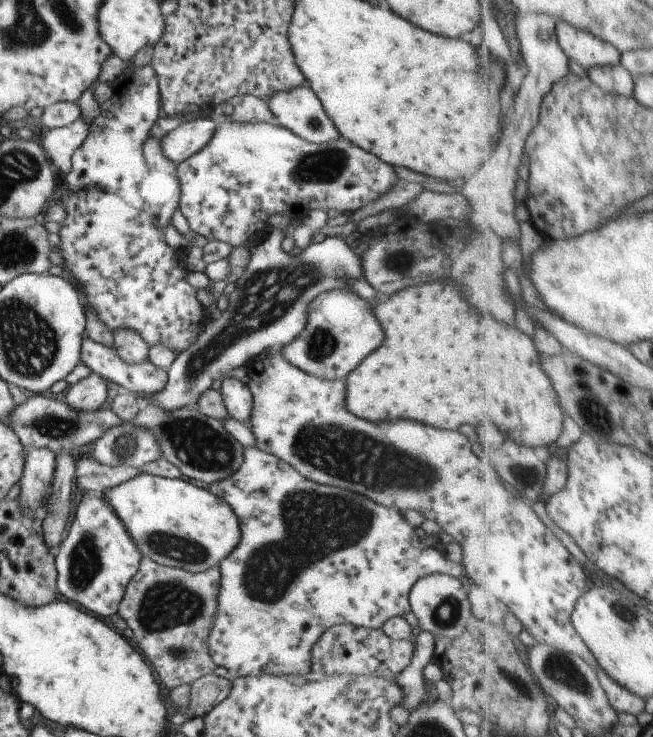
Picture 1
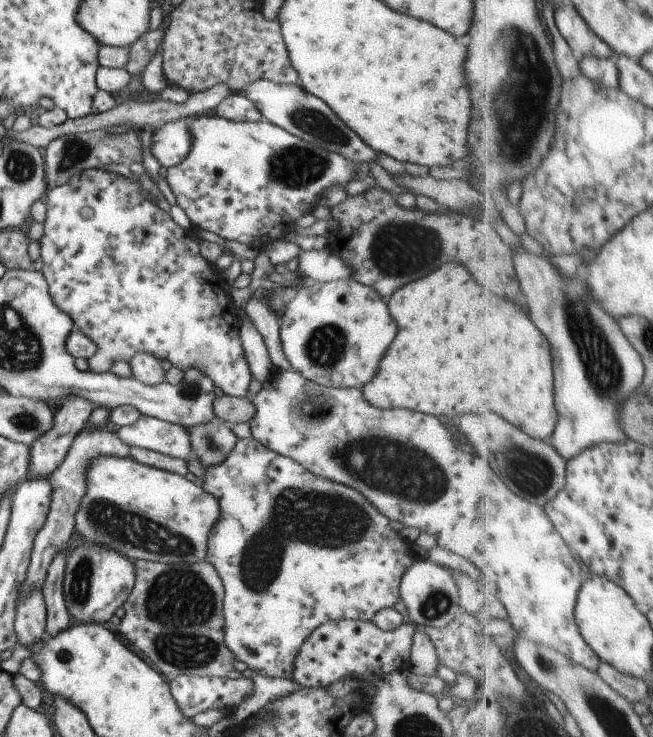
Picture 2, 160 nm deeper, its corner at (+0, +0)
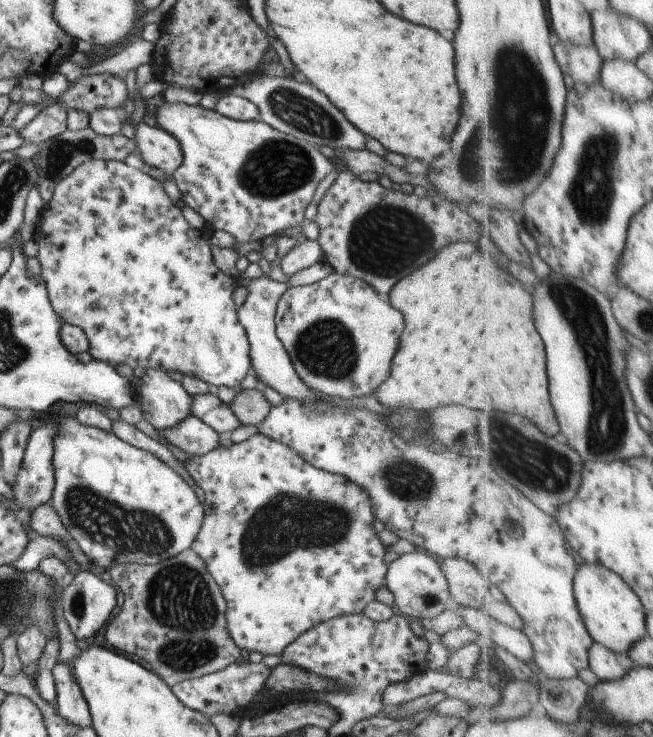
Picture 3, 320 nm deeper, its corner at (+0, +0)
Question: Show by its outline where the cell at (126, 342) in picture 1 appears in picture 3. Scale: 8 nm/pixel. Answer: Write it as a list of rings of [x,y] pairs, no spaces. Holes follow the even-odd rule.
[[[135,368],[128,382],[138,394],[138,400],[135,400],[132,405],[139,408],[142,419],[147,420],[157,431],[169,430],[192,416],[190,409],[192,396],[179,384],[177,377],[162,370]]]

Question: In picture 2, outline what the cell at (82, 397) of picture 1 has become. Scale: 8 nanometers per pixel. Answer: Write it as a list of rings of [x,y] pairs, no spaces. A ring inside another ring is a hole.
[[[71,395],[65,397],[61,404],[61,407],[53,415],[50,430],[43,432],[42,435],[39,435],[34,440],[34,443],[31,443],[27,447],[30,459],[26,477],[29,479],[44,477],[48,480],[48,476],[63,462],[73,437],[84,428],[88,420],[89,412],[94,408],[94,406],[85,399]]]

